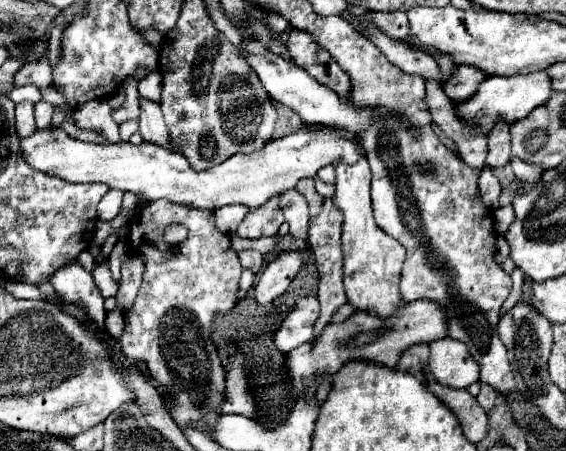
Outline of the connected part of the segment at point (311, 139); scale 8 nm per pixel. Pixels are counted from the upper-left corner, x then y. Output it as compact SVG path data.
M300 128L284 138L270 140L254 154L234 154L226 162L204 172L194 172L182 154L162 150L154 144L134 146L130 142L82 142L70 138L64 130L38 130L34 136L24 138L22 154L32 168L60 176L68 182L104 182L112 190L130 190L148 200L166 198L170 202L178 202L180 206L218 210L226 204L242 204L248 208L262 206L268 198L280 194L282 190L294 188L298 180L316 176L322 166L334 162L354 164L366 152L362 150L362 140L358 136L342 138L330 128Z

